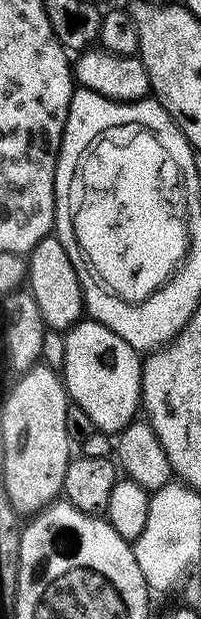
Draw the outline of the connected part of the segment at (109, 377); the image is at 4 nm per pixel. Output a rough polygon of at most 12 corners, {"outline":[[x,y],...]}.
{"outline":[[92,319],[64,336],[70,402],[122,433],[142,408],[142,354]]}

